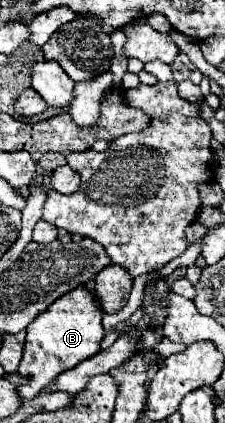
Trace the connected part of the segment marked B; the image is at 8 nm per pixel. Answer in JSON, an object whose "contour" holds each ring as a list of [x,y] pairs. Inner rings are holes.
{"contour":[[[80,286],[60,296],[56,304],[48,306],[48,312],[42,312],[36,320],[32,320],[32,324],[28,324],[24,356],[18,368],[18,374],[22,378],[28,378],[28,382],[16,386],[18,396],[22,400],[38,396],[46,386],[50,386],[56,380],[56,376],[70,370],[72,366],[78,366],[82,360],[88,360],[100,350],[104,328],[102,328],[102,312],[98,312],[96,306],[98,304],[92,290]]]}

